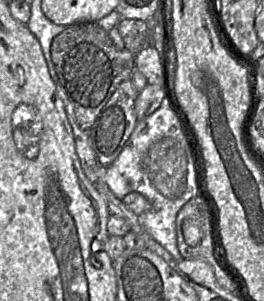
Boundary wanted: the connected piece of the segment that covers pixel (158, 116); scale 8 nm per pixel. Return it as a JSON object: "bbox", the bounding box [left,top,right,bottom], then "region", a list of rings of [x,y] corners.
{"bbox":[104,97,199,260],"region":[[[164,97],[156,111],[137,122],[118,157],[106,168],[104,181],[120,200],[131,192],[146,197],[152,208],[138,216],[139,225],[176,260],[184,260],[177,247],[175,220],[180,209],[199,194],[197,159],[190,134],[170,98]]]}

